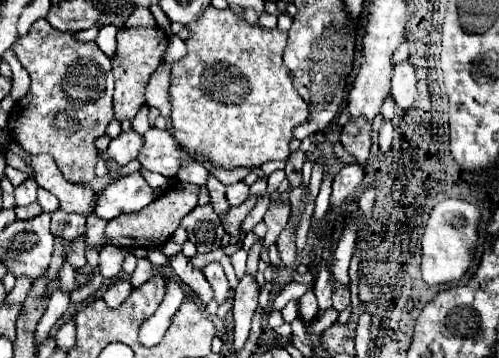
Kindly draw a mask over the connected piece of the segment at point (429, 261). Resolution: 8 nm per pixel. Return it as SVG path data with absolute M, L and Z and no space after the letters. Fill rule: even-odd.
M442 200L430 212L422 236L422 280L428 286L458 282L472 266L472 254L478 244L480 210L462 200Z

